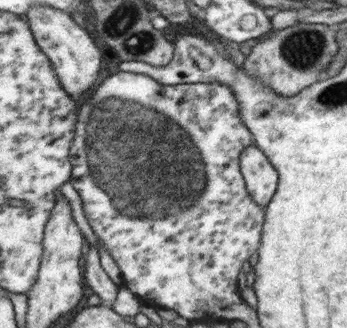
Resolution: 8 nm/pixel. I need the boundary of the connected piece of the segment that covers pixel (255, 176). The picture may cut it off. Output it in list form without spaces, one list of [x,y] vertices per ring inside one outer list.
[[[254,144],[244,148],[239,166],[250,198],[264,209],[274,197],[279,175],[272,164]]]

